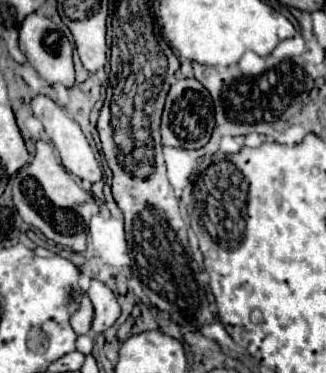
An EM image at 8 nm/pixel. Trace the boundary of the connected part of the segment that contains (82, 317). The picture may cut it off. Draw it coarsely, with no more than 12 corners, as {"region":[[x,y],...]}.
{"region":[[86,294],[76,296],[82,304],[72,314],[76,334],[90,334],[94,308]]}

